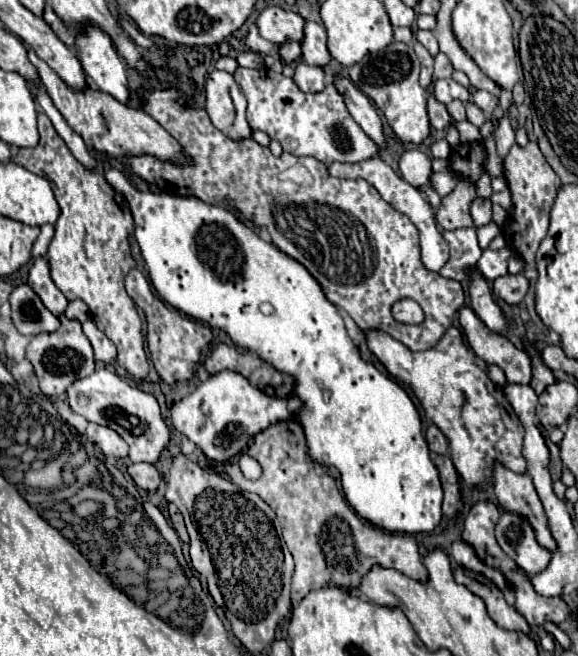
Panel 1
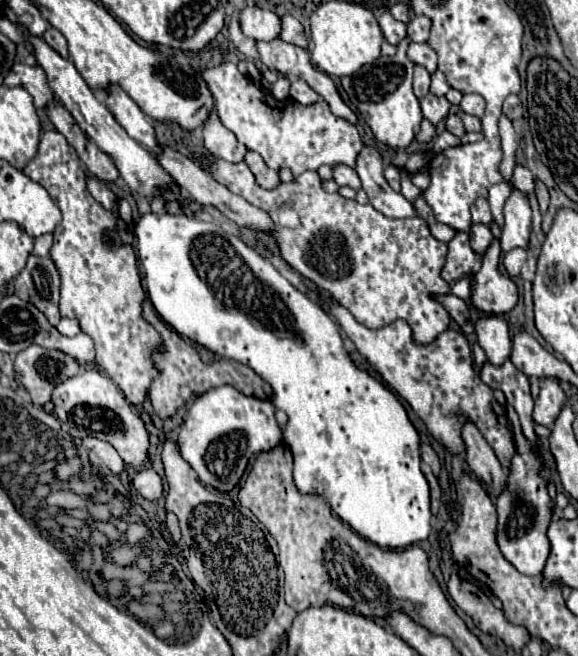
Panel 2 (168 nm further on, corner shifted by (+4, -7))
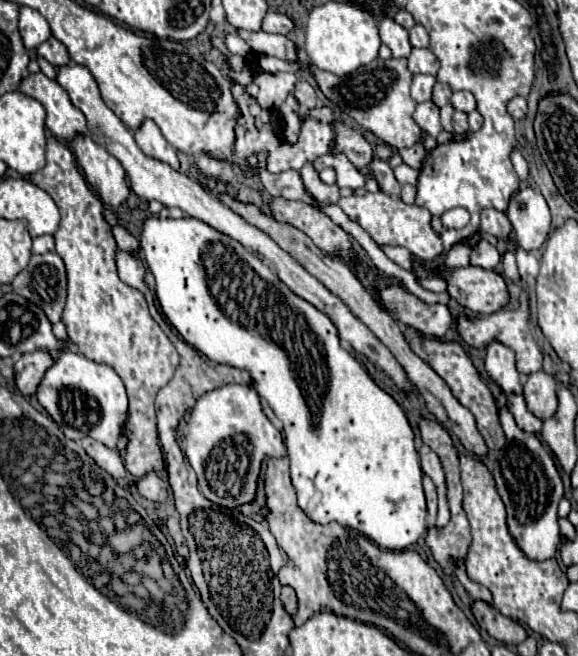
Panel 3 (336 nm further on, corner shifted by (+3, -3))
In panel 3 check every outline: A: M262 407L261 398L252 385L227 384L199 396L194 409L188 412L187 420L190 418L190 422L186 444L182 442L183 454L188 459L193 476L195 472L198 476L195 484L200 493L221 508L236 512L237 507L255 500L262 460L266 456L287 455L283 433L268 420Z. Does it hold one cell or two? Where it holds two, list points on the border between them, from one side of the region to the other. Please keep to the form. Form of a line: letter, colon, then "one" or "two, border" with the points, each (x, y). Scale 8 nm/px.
A: one

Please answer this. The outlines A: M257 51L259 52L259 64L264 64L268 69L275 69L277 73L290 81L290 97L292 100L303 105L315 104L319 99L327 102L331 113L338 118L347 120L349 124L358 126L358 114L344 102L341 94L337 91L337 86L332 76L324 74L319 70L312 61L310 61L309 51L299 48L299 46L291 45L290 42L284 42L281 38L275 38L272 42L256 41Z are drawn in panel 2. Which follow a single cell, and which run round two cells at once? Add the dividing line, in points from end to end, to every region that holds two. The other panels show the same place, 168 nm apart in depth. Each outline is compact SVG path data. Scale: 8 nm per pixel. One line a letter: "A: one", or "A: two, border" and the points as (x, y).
A: two, border (291, 80), (301, 78), (320, 98)

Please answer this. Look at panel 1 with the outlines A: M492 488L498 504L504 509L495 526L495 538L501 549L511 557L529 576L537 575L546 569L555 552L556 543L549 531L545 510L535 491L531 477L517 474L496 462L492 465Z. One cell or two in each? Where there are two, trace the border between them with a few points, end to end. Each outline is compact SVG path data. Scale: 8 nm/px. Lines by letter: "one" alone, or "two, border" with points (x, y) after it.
A: two, border (504, 510), (521, 514), (532, 527), (536, 540), (552, 551)

